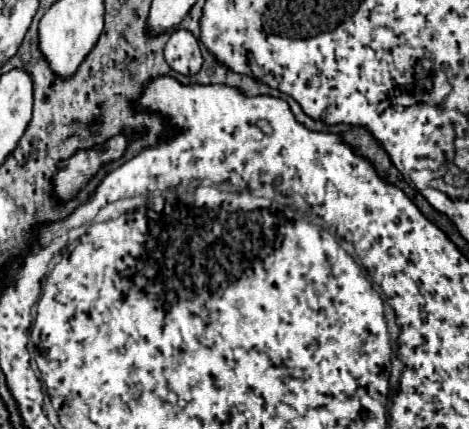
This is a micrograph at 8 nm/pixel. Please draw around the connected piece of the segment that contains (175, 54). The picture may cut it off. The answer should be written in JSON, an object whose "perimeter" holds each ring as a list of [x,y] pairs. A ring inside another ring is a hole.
{"perimeter":[[[174,30],[166,42],[164,58],[172,70],[180,74],[194,74],[202,68],[202,54],[198,40],[188,30]]]}

